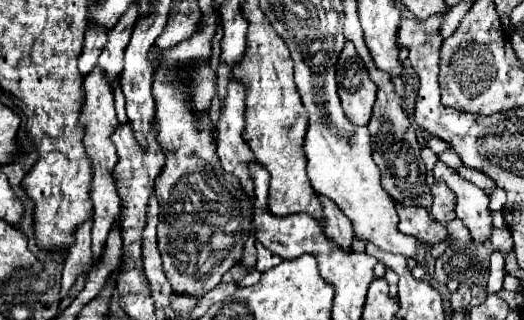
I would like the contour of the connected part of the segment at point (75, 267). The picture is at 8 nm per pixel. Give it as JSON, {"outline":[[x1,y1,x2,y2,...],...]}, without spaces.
{"outline":[[89,218,85,224,77,228,77,238,75,244,69,248,65,266,63,266,63,276,61,276,61,298,67,296,67,290,73,288,77,278,83,274,83,268,93,262,93,252,91,252,91,224,93,220]]}

